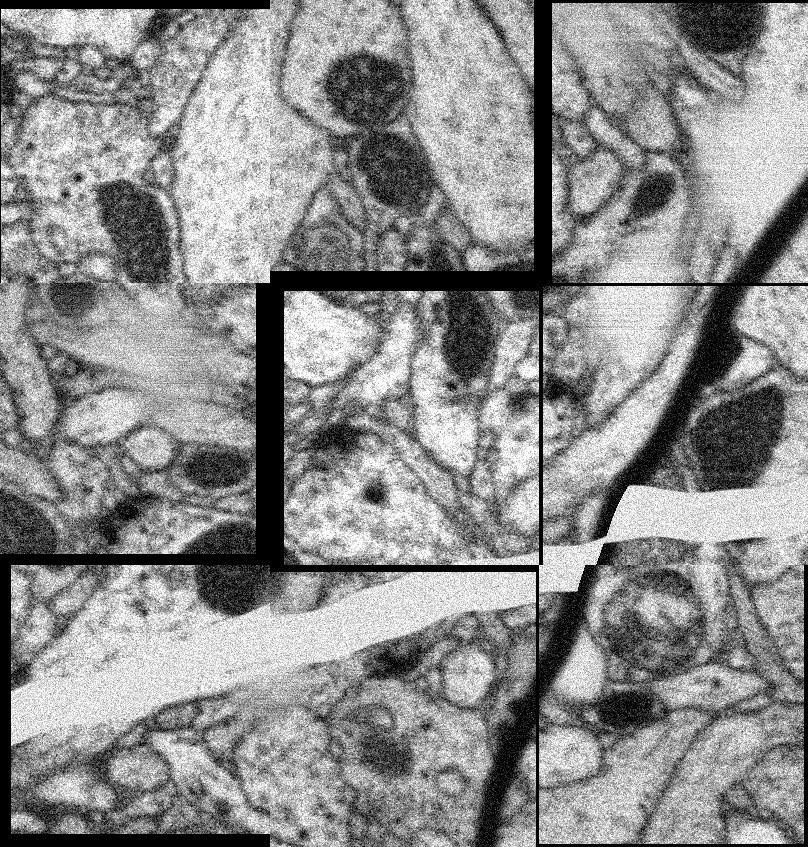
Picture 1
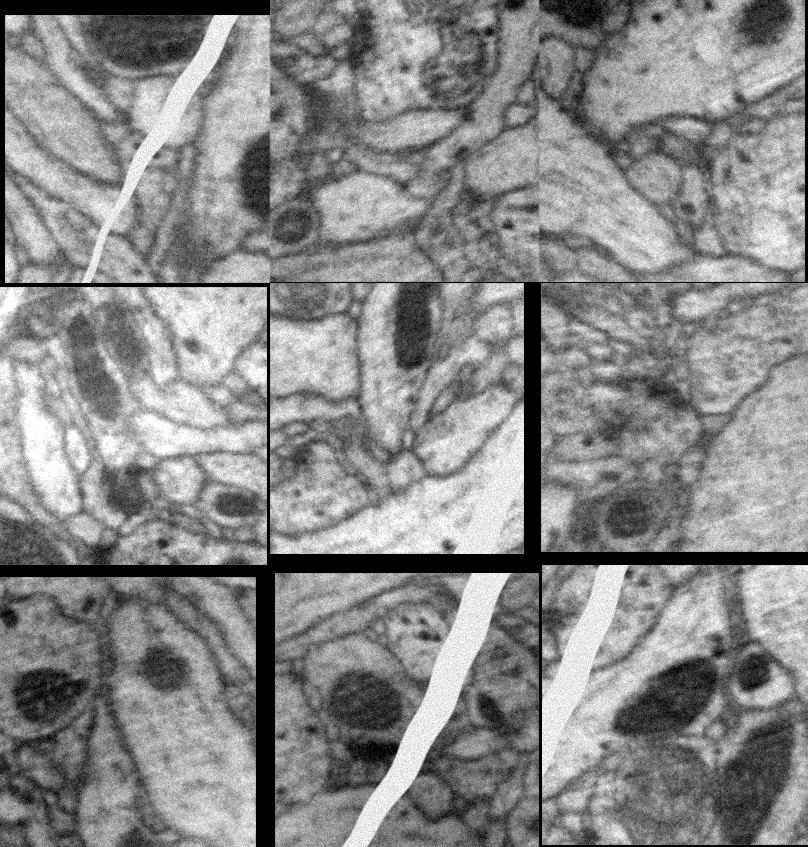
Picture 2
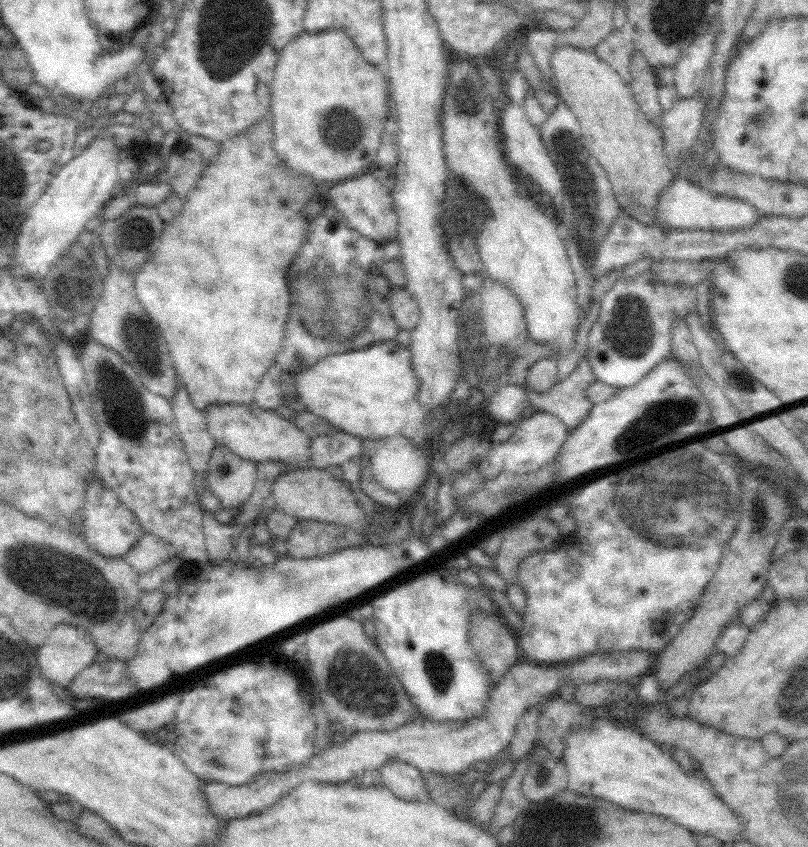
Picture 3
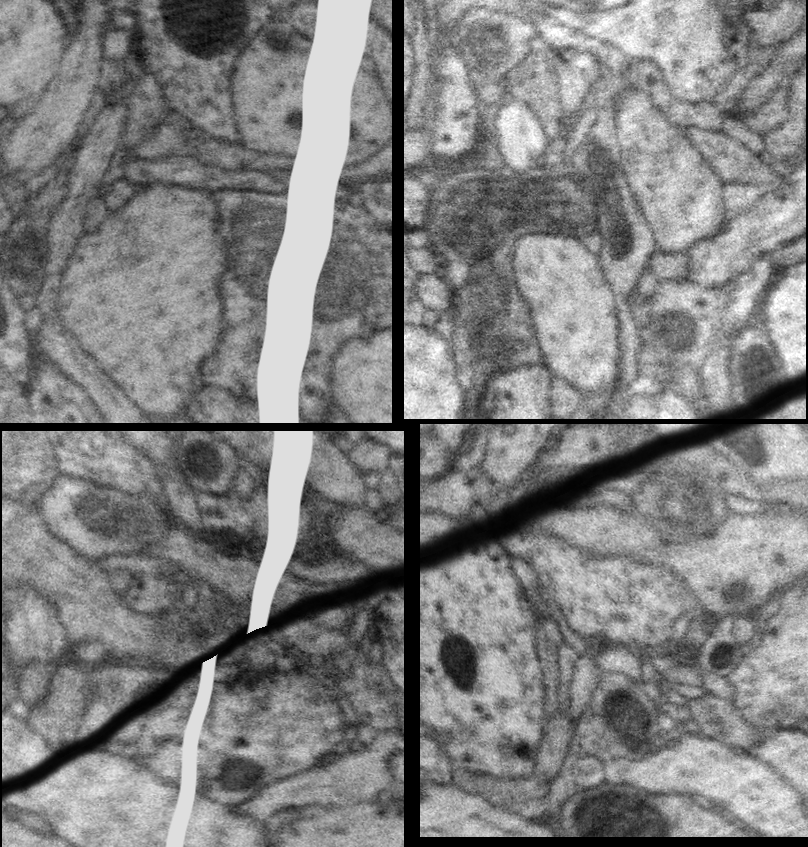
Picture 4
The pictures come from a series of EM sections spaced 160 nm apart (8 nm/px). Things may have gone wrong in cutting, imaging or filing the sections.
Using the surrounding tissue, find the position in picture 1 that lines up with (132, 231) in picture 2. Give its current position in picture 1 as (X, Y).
(702, 217)

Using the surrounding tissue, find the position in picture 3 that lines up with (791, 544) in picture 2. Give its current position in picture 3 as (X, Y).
(276, 298)

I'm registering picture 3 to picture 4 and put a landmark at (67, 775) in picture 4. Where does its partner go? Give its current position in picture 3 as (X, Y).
(116, 758)

